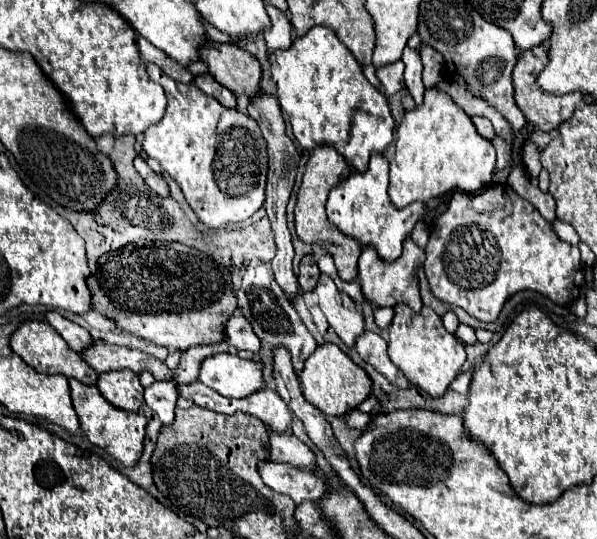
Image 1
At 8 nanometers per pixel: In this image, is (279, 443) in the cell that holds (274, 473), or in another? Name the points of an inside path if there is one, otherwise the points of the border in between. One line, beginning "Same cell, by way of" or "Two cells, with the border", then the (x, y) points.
Two cells, with the border (268, 459), (269, 461), (284, 463), (285, 465), (290, 465), (297, 469), (308, 469), (316, 472)

